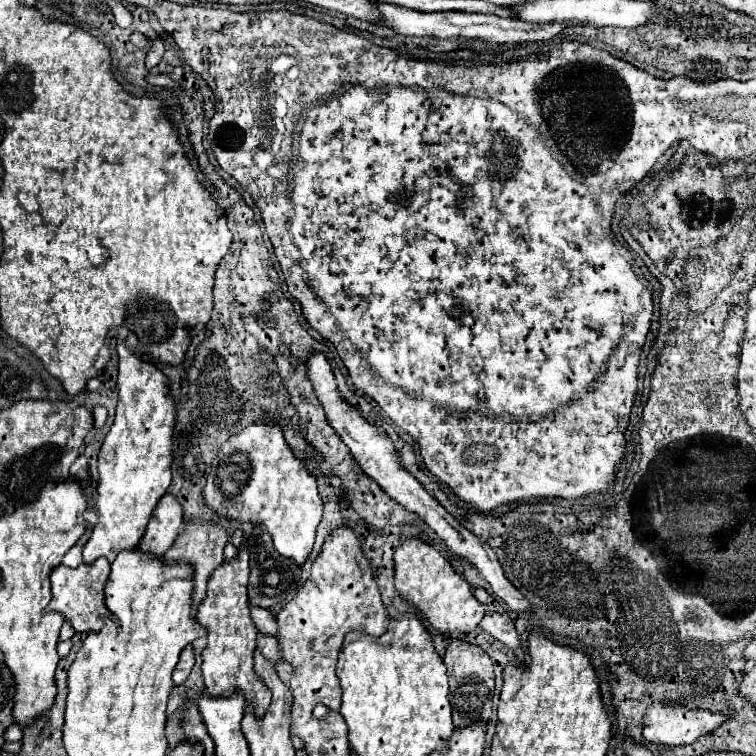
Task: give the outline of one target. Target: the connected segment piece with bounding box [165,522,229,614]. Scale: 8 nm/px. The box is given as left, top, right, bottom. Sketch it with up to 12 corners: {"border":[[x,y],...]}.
{"border":[[185,522],[165,560],[195,568],[193,614],[223,560],[227,530]]}

